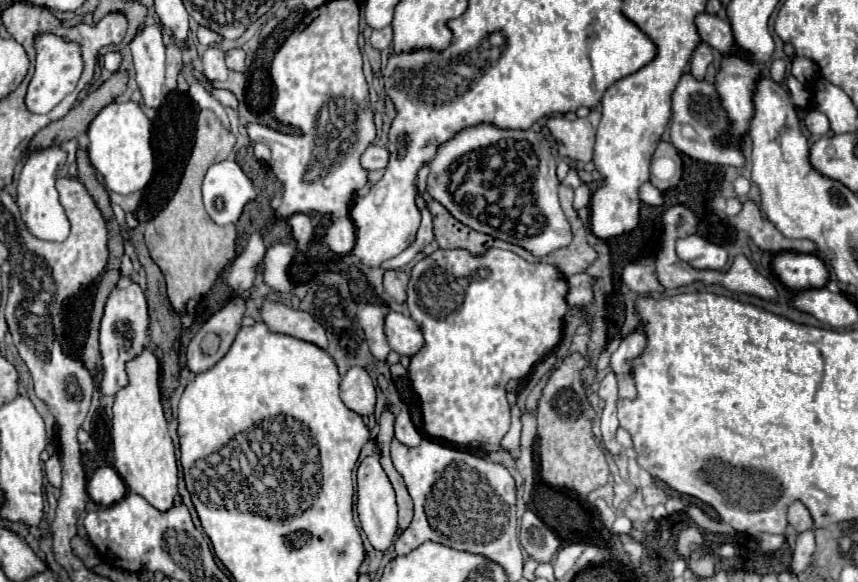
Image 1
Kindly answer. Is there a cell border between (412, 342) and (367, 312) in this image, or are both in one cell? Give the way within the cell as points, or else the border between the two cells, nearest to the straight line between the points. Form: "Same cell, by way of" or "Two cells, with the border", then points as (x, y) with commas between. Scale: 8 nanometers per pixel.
Two cells, with the border (386, 311), (384, 318), (384, 330), (391, 351)

